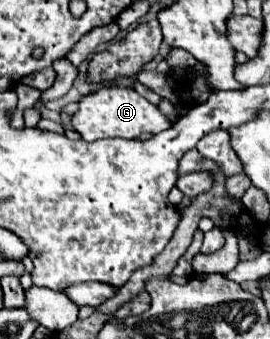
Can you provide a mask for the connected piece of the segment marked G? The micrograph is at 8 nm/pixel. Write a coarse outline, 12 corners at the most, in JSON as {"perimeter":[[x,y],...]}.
{"perimeter":[[112,84],[80,98],[86,142],[158,134],[170,122],[136,90]]}

